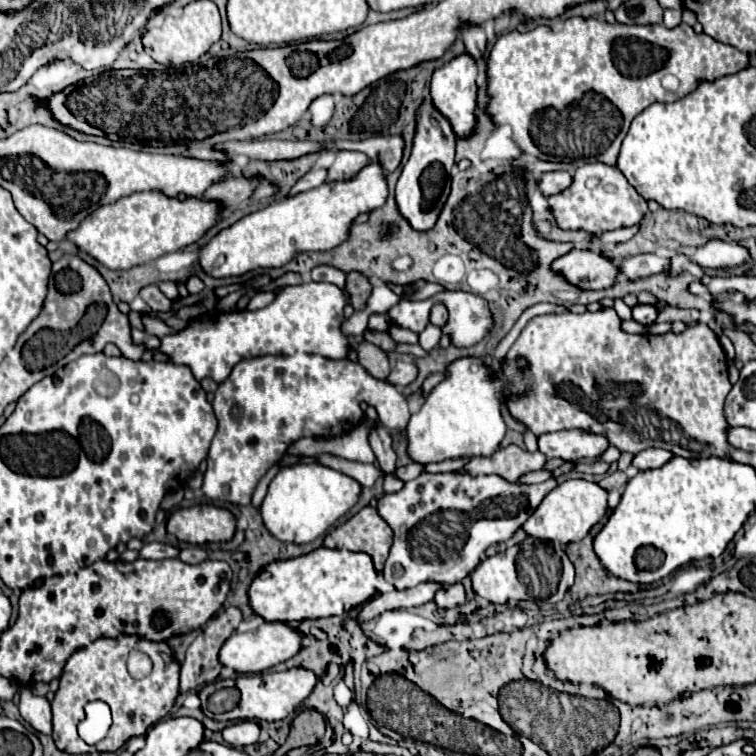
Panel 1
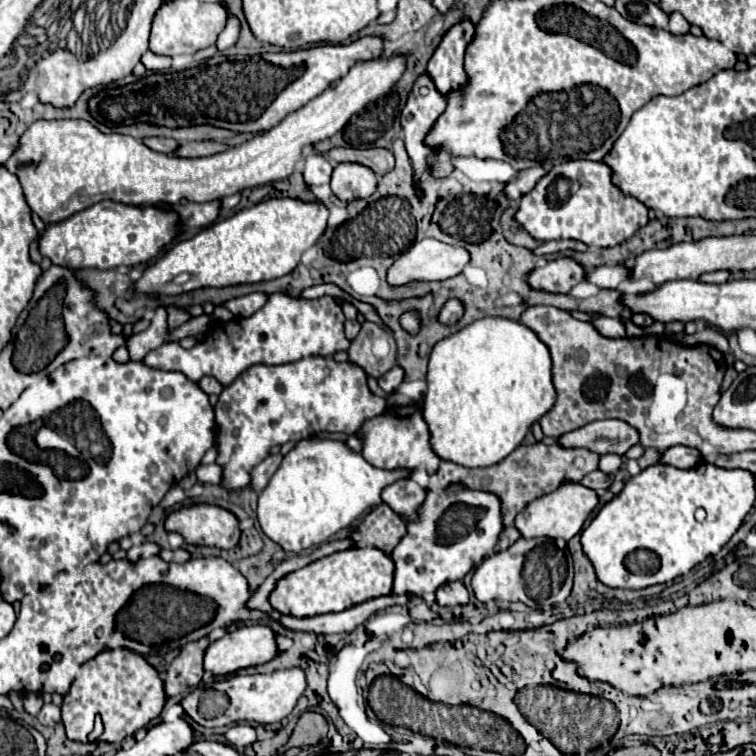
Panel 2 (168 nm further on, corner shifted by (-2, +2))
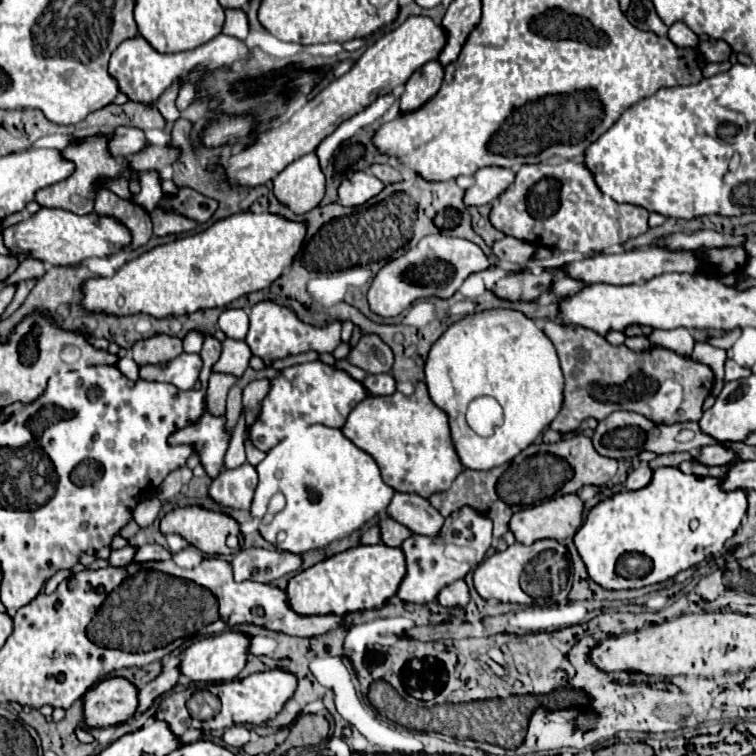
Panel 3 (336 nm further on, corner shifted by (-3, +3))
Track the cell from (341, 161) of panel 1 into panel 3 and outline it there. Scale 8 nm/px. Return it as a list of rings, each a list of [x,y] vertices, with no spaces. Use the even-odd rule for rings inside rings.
[[[354,172],[350,178],[344,178],[340,188],[338,188],[338,196],[340,196],[340,204],[342,206],[360,206],[364,202],[368,202],[370,198],[378,196],[378,192],[382,192],[384,184],[368,174],[368,172]]]

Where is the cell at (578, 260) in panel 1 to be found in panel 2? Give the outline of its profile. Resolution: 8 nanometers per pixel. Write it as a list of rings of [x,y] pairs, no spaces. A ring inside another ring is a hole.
[[[559,257],[537,265],[529,273],[529,283],[533,289],[545,289],[549,293],[569,293],[577,283],[585,279],[585,269],[577,265],[571,257]]]

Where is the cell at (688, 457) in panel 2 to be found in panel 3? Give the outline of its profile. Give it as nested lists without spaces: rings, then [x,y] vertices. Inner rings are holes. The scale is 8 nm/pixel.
[[[724,444],[706,446],[702,448],[702,454],[698,456],[698,462],[706,466],[724,466],[724,464],[730,464],[732,460],[736,460],[736,452]]]

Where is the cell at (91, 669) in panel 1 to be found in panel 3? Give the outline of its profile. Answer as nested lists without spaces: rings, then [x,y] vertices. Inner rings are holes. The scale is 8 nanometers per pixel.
[[[126,678],[100,682],[84,696],[84,722],[90,728],[106,728],[126,722],[138,704],[138,690]]]

